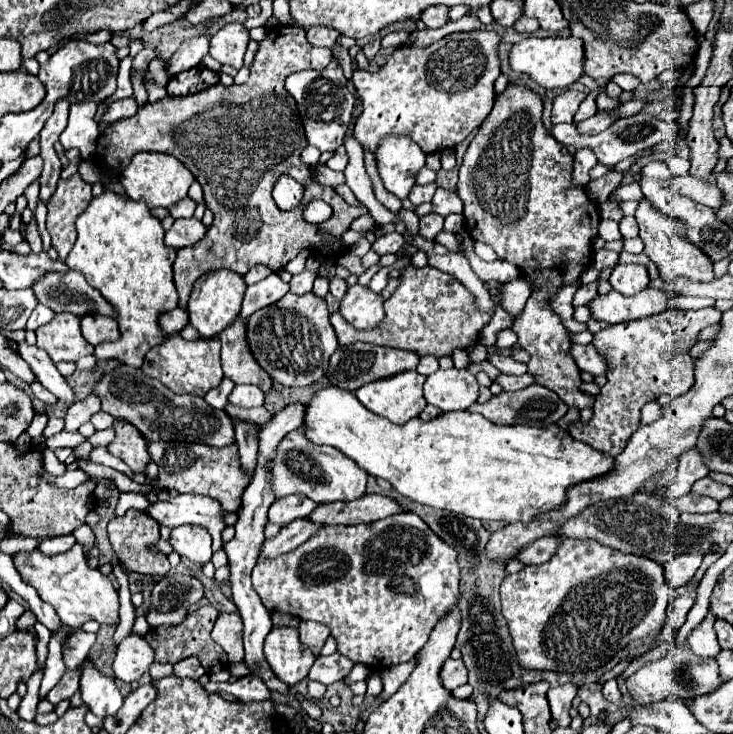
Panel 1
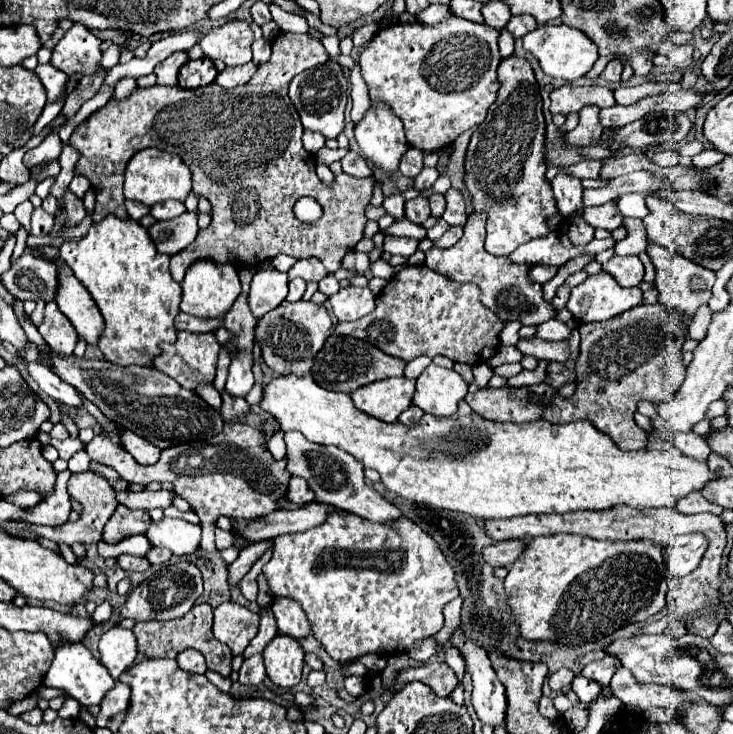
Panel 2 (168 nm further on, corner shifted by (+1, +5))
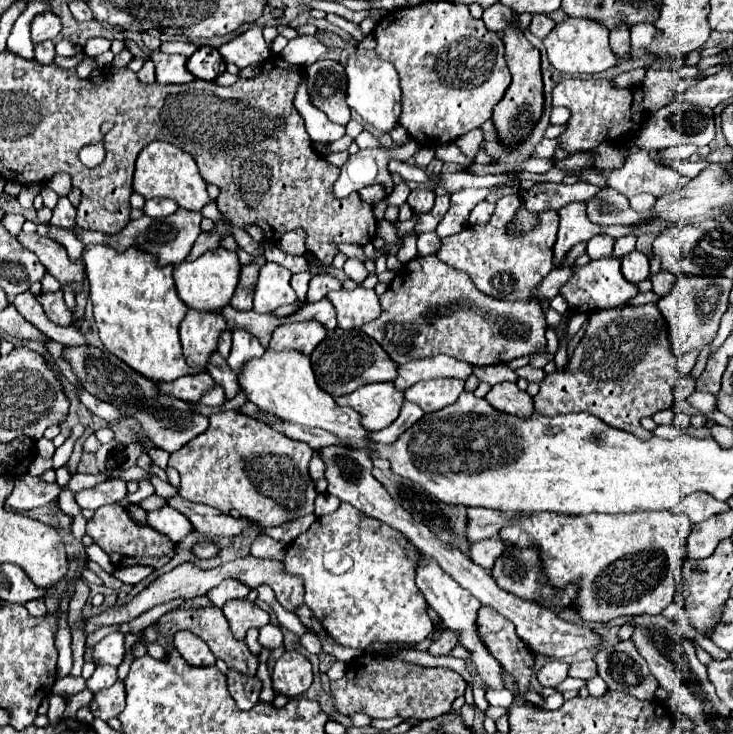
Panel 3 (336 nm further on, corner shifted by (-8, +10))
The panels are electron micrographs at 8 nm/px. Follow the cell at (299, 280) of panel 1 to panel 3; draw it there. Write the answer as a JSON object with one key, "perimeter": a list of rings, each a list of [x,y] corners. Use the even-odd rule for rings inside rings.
{"perimeter":[[[305,272],[291,276],[291,286],[297,292],[299,300],[305,300],[305,294],[307,294],[307,288],[309,288],[309,280],[311,280],[311,274],[305,274]]]}

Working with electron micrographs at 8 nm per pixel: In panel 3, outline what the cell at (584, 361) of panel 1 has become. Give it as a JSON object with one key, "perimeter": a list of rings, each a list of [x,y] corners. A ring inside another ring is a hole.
{"perimeter":[[[437,256],[413,258],[401,268],[395,280],[389,284],[387,292],[381,296],[381,316],[369,324],[365,324],[363,332],[377,340],[381,348],[389,354],[389,358],[401,366],[411,360],[421,360],[437,354],[447,354],[457,360],[463,360],[471,366],[493,366],[507,364],[515,358],[539,352],[545,348],[547,340],[543,336],[543,310],[531,308],[531,304],[539,304],[537,300],[497,300],[475,288],[471,278],[455,268],[443,264]]]}

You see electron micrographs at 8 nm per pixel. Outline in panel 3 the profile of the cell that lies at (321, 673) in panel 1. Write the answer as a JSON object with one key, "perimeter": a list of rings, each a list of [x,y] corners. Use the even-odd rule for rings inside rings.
{"perimeter":[[[303,634],[303,636],[299,638],[299,642],[301,642],[301,646],[303,646],[307,652],[311,652],[311,654],[319,654],[319,652],[321,652],[321,644],[319,644],[319,640],[317,640],[315,634]]]}

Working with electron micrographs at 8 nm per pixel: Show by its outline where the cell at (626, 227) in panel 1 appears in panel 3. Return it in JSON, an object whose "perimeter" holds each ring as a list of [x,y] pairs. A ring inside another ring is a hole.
{"perimeter":[[[623,236],[623,238],[617,238],[615,240],[615,246],[613,246],[613,254],[617,258],[623,258],[627,254],[631,254],[635,250],[635,236]]]}

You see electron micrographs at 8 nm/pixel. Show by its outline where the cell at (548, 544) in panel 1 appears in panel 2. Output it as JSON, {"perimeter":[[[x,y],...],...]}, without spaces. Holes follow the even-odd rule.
{"perimeter":[[[508,539],[508,541],[500,541],[500,543],[490,545],[488,549],[484,549],[484,559],[492,567],[508,567],[524,551],[526,551],[526,543],[524,541],[520,541],[520,539]]]}

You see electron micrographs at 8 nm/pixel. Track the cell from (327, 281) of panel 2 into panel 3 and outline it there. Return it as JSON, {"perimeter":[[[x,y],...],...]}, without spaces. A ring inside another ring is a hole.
{"perimeter":[[[317,274],[317,276],[311,278],[305,300],[307,302],[317,302],[317,300],[325,298],[331,290],[341,290],[341,282],[333,276],[329,276],[329,274]]]}

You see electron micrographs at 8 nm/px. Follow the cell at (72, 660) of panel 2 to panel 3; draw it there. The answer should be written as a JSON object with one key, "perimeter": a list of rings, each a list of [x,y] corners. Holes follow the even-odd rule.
{"perimeter":[[[97,666],[93,676],[87,680],[87,688],[91,692],[97,692],[101,688],[109,688],[117,682],[117,668],[113,666]]]}

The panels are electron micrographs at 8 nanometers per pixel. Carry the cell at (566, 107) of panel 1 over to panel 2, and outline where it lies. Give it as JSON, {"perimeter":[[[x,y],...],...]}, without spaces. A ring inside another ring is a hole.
{"perimeter":[[[562,85],[550,93],[552,105],[550,113],[562,113],[568,115],[570,111],[580,111],[584,105],[598,105],[598,107],[610,107],[614,105],[612,91],[608,87],[574,87],[574,85]]]}

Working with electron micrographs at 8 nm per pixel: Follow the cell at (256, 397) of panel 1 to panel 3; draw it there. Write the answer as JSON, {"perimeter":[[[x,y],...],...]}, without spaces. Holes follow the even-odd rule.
{"perimeter":[[[233,328],[231,332],[233,332],[233,348],[231,348],[227,362],[233,368],[233,372],[237,374],[241,370],[241,364],[245,364],[245,360],[251,360],[253,356],[261,356],[261,352],[265,352],[265,350],[259,344],[259,340],[253,334],[249,334],[247,330]]]}

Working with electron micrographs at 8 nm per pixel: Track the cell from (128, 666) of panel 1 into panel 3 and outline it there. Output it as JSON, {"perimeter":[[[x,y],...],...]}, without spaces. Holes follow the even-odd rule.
{"perimeter":[[[113,632],[109,636],[105,636],[99,644],[93,646],[93,664],[111,664],[111,666],[119,666],[123,662],[123,634],[121,632]]]}

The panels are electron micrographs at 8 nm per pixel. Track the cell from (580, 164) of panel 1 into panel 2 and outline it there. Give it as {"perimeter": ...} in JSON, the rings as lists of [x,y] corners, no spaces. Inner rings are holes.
{"perimeter":[[[560,173],[552,179],[552,189],[554,189],[558,209],[566,219],[582,213],[582,209],[584,209],[582,207],[582,191],[584,191],[584,187],[582,187],[580,179],[576,179],[574,175]]]}

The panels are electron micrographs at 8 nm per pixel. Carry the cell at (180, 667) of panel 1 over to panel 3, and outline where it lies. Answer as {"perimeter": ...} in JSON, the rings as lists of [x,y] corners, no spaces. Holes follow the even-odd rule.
{"perimeter":[[[185,630],[177,632],[173,638],[173,644],[175,644],[175,650],[181,654],[181,658],[191,666],[215,664],[215,656],[209,650],[209,646],[199,636],[195,636],[193,632],[185,632]]]}

